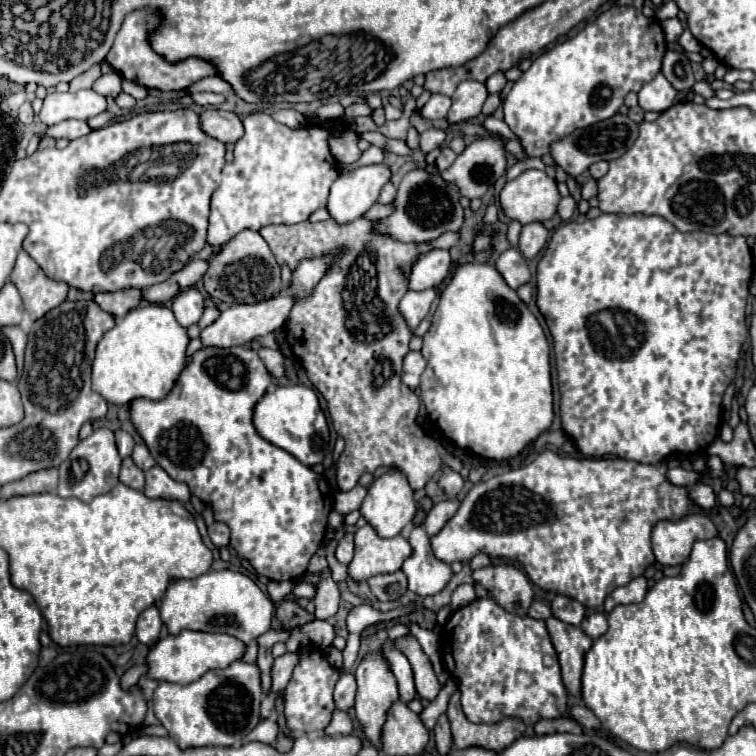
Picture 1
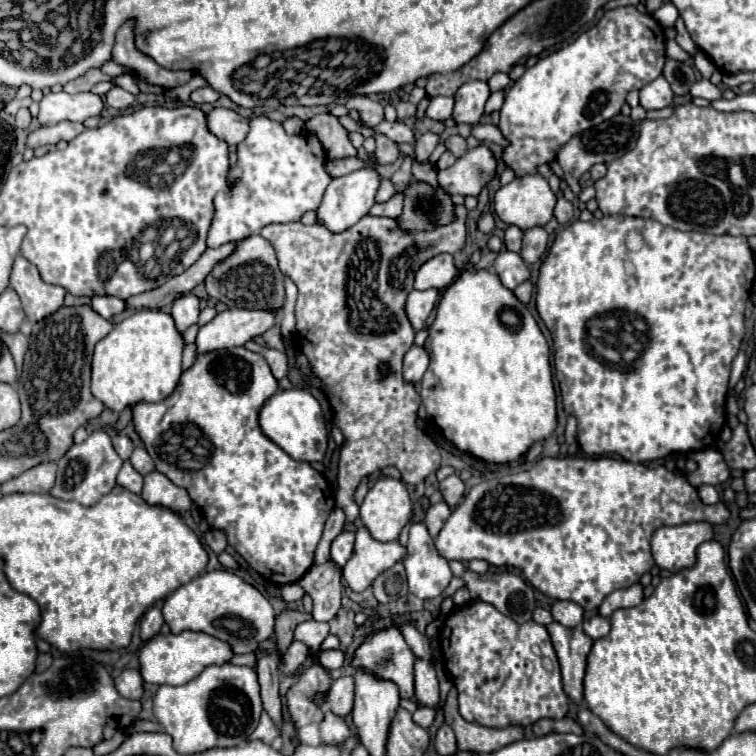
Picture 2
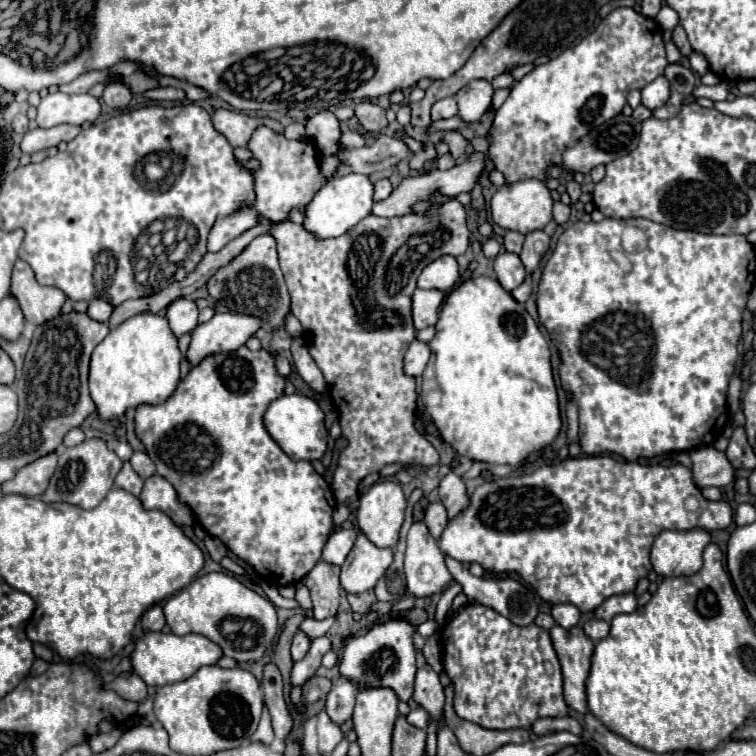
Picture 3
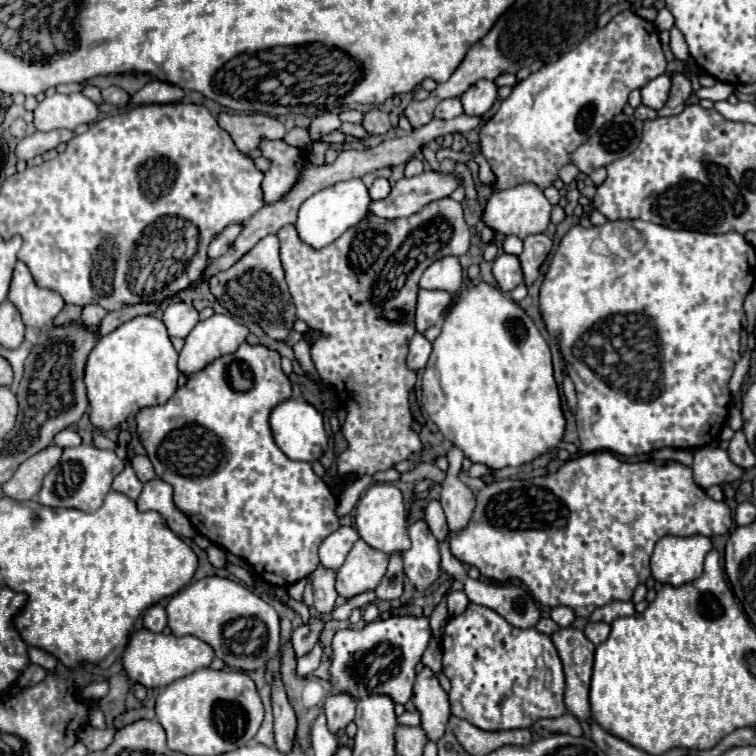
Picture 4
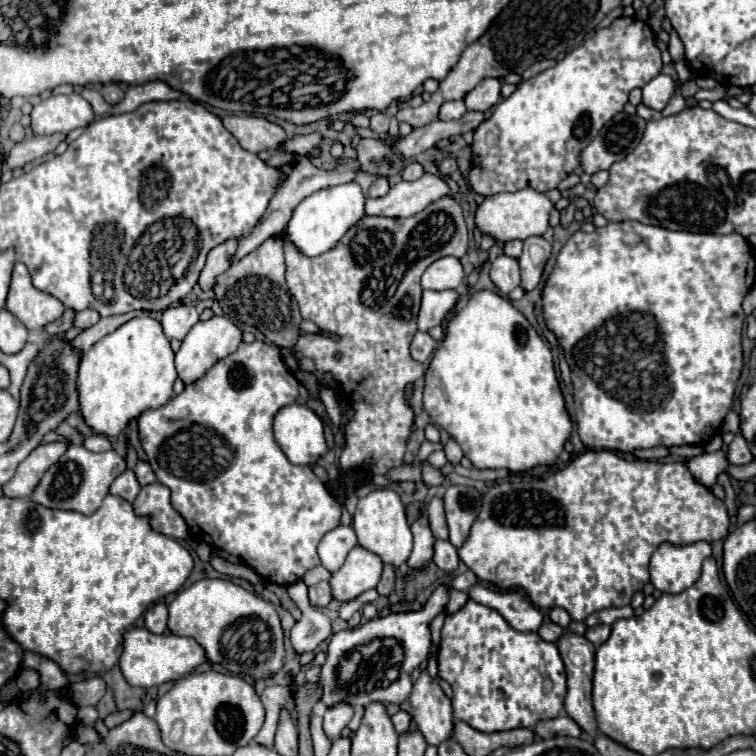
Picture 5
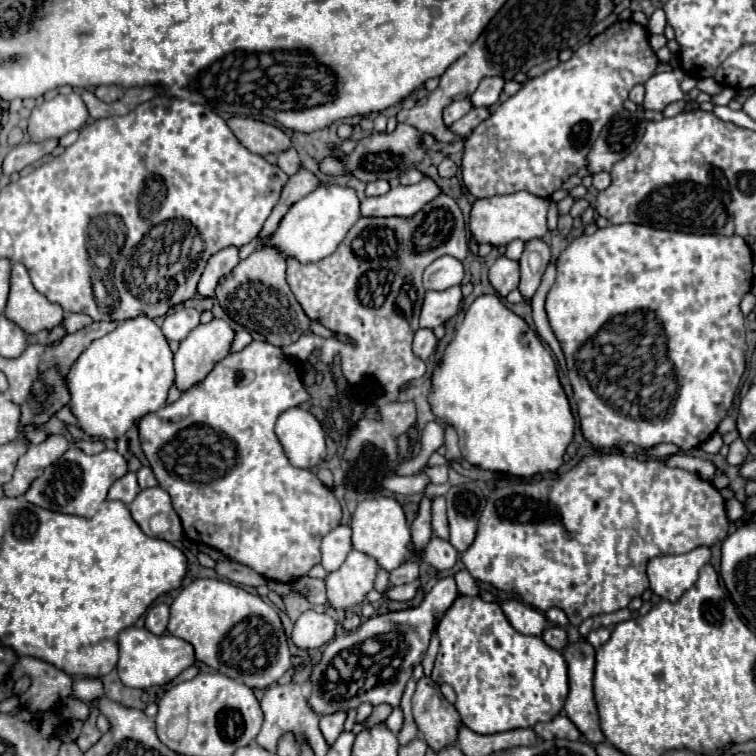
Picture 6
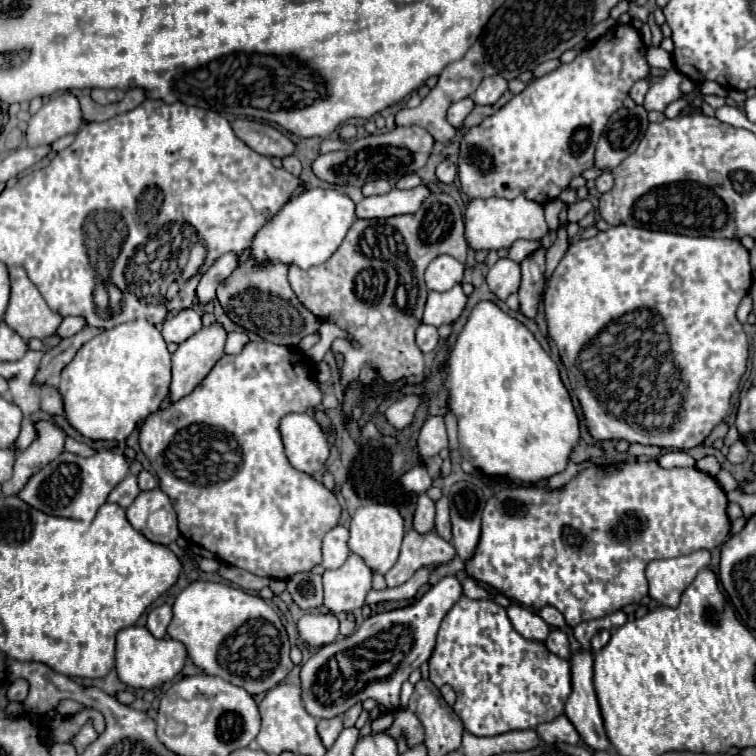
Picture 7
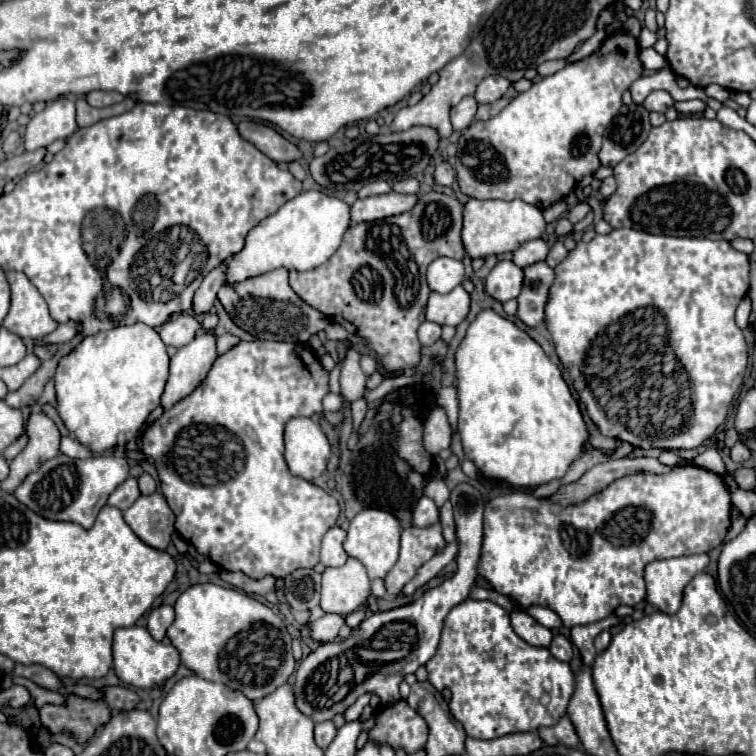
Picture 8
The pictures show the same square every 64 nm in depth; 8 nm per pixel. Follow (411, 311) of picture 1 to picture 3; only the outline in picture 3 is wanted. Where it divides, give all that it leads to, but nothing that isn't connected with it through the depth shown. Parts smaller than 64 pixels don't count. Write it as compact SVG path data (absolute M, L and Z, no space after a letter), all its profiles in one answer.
M416 288L412 294L414 328L422 330L426 326L434 326L438 320L438 308L442 306L442 302L444 302L444 292Z

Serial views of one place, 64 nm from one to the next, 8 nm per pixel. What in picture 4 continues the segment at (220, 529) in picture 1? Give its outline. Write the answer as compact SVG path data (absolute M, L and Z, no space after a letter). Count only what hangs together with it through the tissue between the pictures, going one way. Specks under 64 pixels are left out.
M210 544L210 546L206 548L206 554L208 554L208 560L210 560L212 566L216 566L216 568L224 568L224 566L226 566L226 560L224 560L226 550L224 550L222 546Z

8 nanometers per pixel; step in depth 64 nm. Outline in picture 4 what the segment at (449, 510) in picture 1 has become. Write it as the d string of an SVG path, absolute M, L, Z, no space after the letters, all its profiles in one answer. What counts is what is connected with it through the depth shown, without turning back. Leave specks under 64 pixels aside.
M430 500L428 502L428 508L426 508L426 524L430 528L430 532L434 534L434 538L438 542L444 542L446 536L448 536L448 524L446 524L446 516L444 516L444 510L440 506L438 500Z

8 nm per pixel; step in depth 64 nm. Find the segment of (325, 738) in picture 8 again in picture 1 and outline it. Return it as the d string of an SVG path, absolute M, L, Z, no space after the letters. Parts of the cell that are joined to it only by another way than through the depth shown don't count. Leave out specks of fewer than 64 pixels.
M342 674L336 688L334 688L334 700L338 710L350 710L354 706L356 696L356 680L354 674Z

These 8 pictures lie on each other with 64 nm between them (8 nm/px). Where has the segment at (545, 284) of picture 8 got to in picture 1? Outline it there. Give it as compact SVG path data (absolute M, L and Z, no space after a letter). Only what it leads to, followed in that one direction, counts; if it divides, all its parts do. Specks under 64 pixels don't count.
M532 222L522 226L522 232L518 236L518 250L526 258L534 258L546 244L548 240L548 230L544 228L542 222Z

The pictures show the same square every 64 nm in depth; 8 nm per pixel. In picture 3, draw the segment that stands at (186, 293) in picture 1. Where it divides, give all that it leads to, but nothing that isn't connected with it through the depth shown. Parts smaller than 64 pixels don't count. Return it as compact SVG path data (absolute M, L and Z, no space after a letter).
M178 298L174 300L168 310L166 310L166 318L170 322L170 328L174 332L174 336L182 336L186 332L192 332L198 324L198 308L194 300L188 298Z

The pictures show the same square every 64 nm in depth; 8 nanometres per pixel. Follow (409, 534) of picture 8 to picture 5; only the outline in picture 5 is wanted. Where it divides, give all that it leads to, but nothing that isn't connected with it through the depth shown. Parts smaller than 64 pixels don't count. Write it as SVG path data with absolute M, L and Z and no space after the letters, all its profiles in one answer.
M436 540L434 544L434 564L446 572L454 572L460 564L456 548L448 540Z

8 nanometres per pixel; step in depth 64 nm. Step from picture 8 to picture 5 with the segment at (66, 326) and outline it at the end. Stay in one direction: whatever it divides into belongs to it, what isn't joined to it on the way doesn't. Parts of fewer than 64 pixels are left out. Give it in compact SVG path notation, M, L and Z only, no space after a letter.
M88 308L88 310L82 310L82 312L78 312L76 314L76 328L80 328L80 330L86 330L86 328L90 328L92 324L96 324L100 320L100 314L98 312L92 312L92 308Z

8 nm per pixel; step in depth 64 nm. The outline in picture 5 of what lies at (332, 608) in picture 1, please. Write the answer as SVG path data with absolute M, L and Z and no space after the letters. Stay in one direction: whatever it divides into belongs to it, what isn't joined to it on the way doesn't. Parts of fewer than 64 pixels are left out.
M322 580L318 584L314 584L310 590L310 602L314 608L326 608L330 602L332 602L332 588L330 588L330 582L328 580Z

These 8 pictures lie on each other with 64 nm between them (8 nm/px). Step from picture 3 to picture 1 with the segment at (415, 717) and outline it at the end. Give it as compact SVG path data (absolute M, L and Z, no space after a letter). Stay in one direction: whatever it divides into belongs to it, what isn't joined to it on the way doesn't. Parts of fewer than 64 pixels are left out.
M450 678L450 680L444 684L444 688L440 690L440 694L436 696L436 700L432 700L432 702L424 708L424 712L420 714L420 720L424 722L424 726L426 726L428 730L432 730L434 724L436 724L436 720L438 720L438 716L446 712L448 700L450 700L450 696L452 696L456 690L458 690L458 684Z

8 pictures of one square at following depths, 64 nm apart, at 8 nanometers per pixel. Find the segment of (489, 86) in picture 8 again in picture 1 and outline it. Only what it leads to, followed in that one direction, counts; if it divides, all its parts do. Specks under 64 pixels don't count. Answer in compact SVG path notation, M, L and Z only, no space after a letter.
M474 80L460 82L456 92L452 94L452 108L448 110L446 120L460 122L460 120L476 118L486 98L488 98L488 90L482 82L474 82Z

